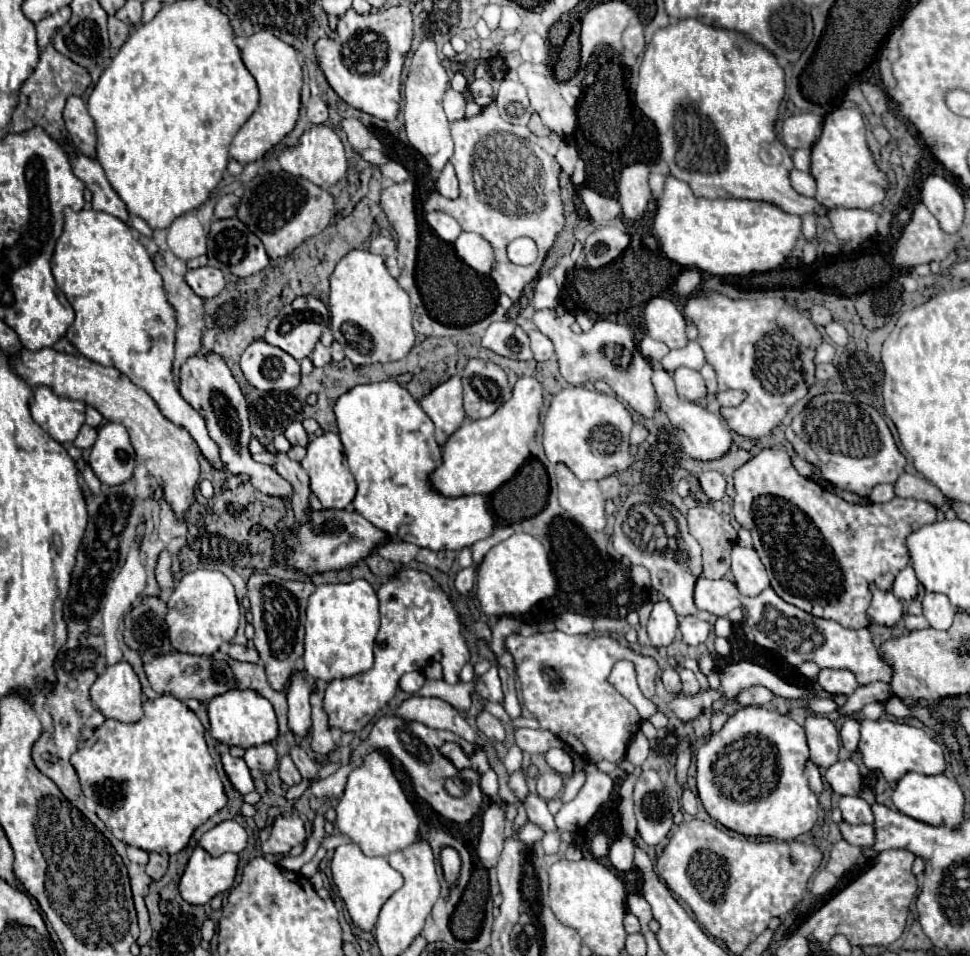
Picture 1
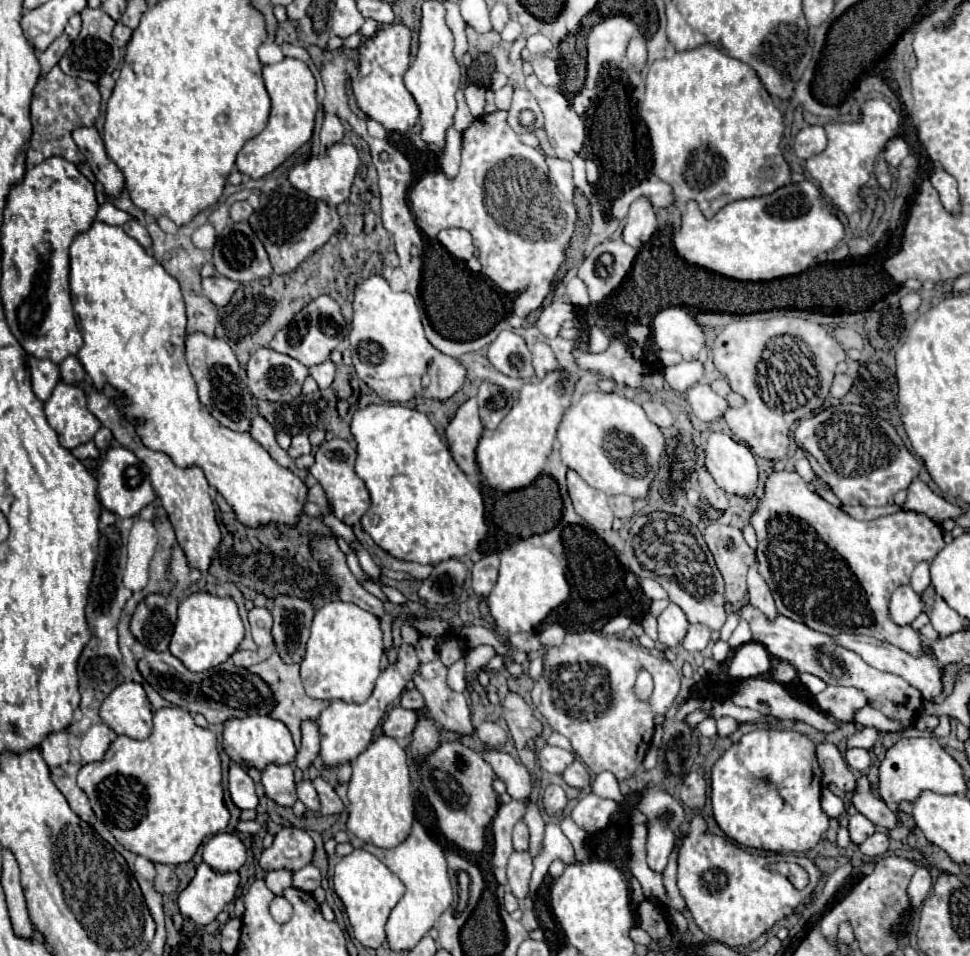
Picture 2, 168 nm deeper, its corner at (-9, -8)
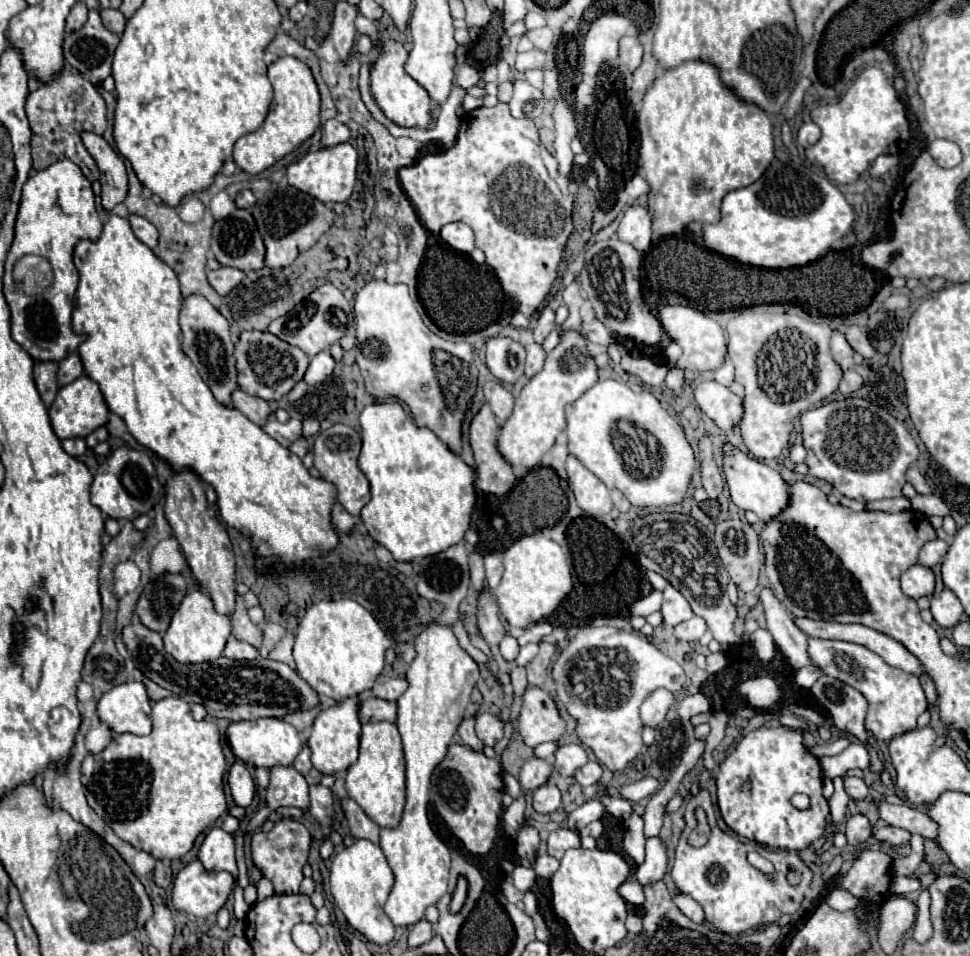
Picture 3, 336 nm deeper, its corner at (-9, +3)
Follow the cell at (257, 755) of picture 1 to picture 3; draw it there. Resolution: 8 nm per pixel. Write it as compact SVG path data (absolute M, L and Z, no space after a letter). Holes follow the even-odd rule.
M276 765L270 769L270 785L266 791L270 809L300 807L308 809L308 783L292 765Z

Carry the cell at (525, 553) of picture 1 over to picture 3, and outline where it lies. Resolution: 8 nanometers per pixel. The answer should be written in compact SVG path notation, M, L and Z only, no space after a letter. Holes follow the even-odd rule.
M554 527L524 535L504 551L504 575L494 597L512 627L528 627L548 617L573 589L572 554L566 543L554 539Z

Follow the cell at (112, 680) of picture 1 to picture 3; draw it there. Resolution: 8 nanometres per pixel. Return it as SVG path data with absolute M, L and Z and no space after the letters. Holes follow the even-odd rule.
M130 681L106 691L98 701L98 717L114 733L148 735L152 731L152 721L144 683Z

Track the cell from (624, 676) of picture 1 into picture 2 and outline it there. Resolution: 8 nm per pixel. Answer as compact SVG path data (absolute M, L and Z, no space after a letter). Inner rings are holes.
M640 672L638 680L636 680L636 694L640 698L648 698L652 694L652 676L648 672Z

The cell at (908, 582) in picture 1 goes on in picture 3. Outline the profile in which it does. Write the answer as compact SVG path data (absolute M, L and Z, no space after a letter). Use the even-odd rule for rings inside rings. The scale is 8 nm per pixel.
M934 539L934 541L928 541L922 549L920 549L920 555L918 555L918 563L932 569L936 567L940 561L942 561L942 555L946 553L948 549L948 543L946 541L940 541L940 539Z

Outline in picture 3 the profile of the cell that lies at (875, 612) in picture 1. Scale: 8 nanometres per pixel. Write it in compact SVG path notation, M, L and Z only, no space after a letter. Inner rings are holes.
M916 563L908 571L902 573L900 583L902 583L904 595L918 601L920 597L932 595L932 591L934 591L934 573L928 567L922 567L922 565Z

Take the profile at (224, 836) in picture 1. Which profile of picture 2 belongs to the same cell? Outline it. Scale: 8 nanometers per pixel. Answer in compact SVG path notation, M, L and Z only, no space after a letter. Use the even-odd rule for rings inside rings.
M220 832L204 842L202 858L214 872L236 872L246 862L246 848L236 834Z

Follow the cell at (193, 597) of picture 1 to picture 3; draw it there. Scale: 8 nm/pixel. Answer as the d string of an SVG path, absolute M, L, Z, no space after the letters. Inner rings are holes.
M202 589L186 593L178 611L174 613L168 631L164 633L164 649L180 663L204 663L222 655L226 641L232 633L232 621L228 615L220 615Z

